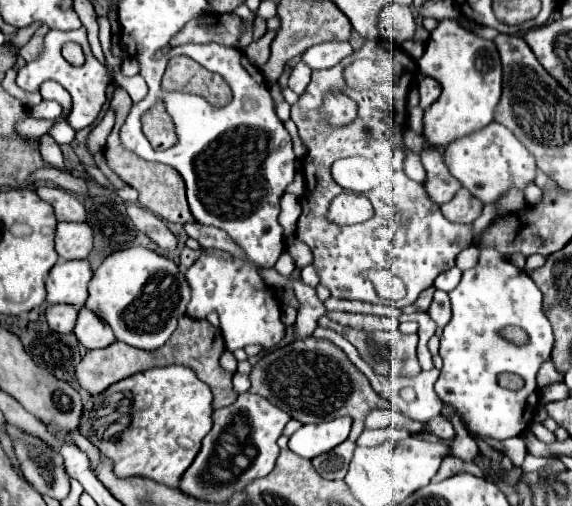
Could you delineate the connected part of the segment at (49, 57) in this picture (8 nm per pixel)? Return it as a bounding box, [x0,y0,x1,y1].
[17,28,109,130]

